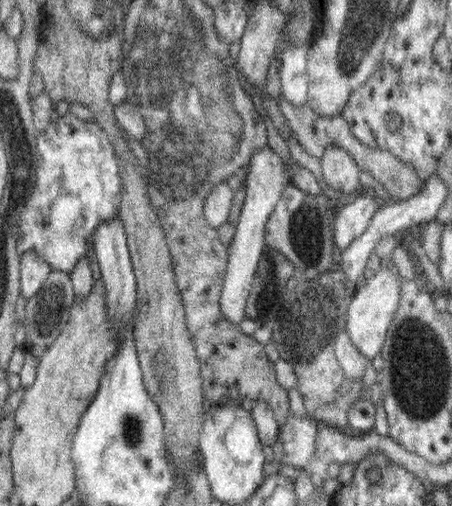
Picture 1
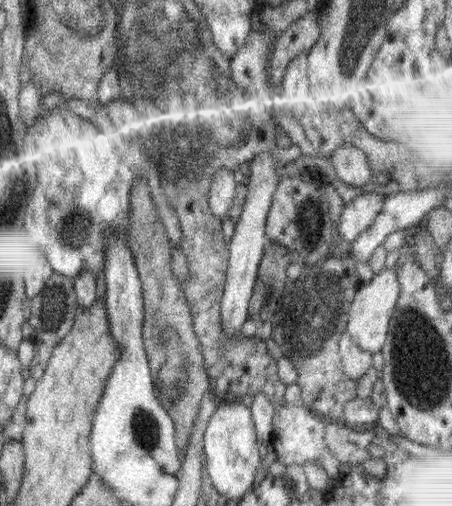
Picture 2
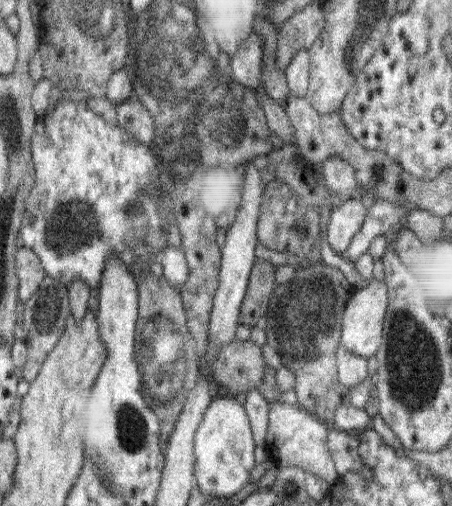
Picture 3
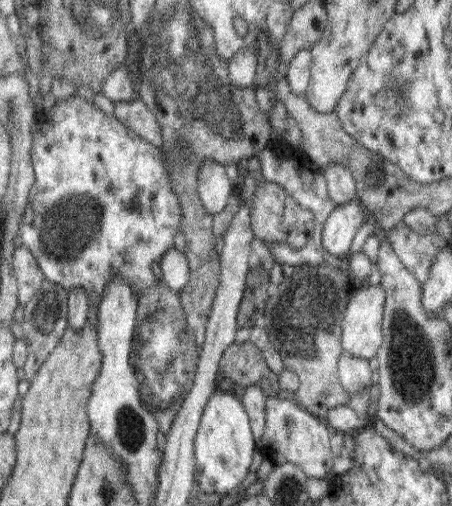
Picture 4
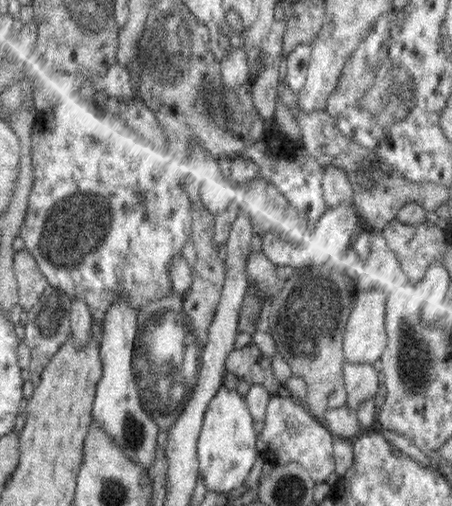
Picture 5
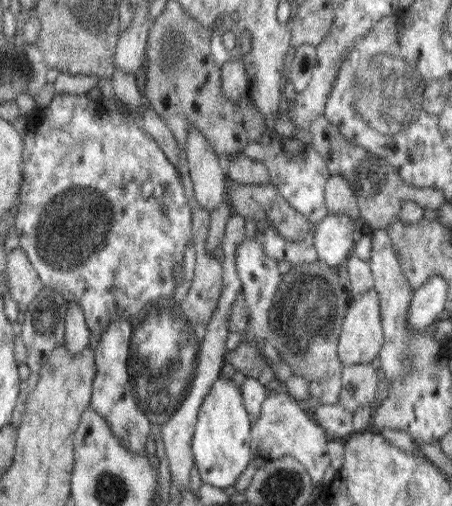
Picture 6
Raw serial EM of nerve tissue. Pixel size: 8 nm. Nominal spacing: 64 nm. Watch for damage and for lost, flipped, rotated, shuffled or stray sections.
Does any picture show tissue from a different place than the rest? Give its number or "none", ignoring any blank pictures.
none

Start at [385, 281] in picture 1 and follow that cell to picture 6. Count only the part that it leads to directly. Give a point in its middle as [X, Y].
[361, 341]

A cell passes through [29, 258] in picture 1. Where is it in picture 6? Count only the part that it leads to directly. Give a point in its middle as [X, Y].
[27, 284]

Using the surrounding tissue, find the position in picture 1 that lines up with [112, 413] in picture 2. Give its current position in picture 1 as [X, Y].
[99, 413]

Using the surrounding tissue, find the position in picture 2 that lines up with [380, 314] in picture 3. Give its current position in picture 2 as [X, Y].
[386, 310]

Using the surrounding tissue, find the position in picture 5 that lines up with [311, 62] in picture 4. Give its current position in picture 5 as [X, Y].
[307, 59]

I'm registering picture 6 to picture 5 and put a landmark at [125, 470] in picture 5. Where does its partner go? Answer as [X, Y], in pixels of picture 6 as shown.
[121, 467]

